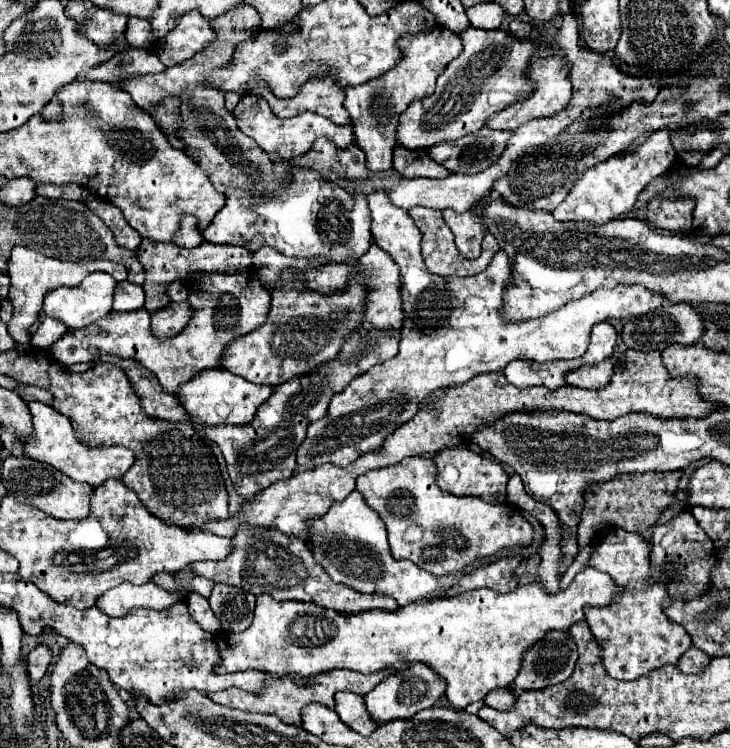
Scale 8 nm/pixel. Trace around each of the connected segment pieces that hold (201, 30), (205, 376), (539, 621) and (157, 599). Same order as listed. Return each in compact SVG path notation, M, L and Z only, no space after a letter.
M193 10L187 12L167 36L155 42L153 52L165 66L175 66L195 56L199 50L211 44L211 40L215 40L211 20Z
M205 370L193 376L181 388L181 402L193 424L247 424L253 420L255 410L269 400L275 388L267 384L253 384L227 370Z
M587 566L575 576L569 588L559 590L555 594L549 594L539 580L533 580L529 584L517 586L513 592L507 594L499 594L489 588L477 588L453 598L413 602L403 608L397 608L397 612L371 610L371 612L361 612L357 616L319 608L311 602L295 602L295 600L277 602L273 596L261 594L257 596L253 624L247 630L239 634L222 633L219 640L218 633L214 635L213 639L219 646L223 658L217 672L225 674L237 670L263 670L275 676L285 676L285 674L315 676L319 672L329 672L335 668L357 670L361 674L381 672L389 668L391 674L399 674L405 668L423 662L447 682L445 696L451 702L451 706L455 710L465 710L465 706L483 700L491 690L509 686L521 668L523 652L531 648L535 642L539 642L547 632L569 630L573 624L585 620L585 608L589 606L603 608L607 604L613 604L613 598L621 596L623 590L625 588L615 584L609 574Z
M123 582L117 588L107 590L99 600L97 608L103 610L109 616L125 616L133 608L153 608L153 610L167 610L177 602L183 602L187 598L187 590L175 590L167 592L165 588L159 588L155 582L147 584L131 584Z

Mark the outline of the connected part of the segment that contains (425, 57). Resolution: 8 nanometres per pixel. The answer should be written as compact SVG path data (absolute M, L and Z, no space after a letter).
M437 28L435 32L425 32L419 36L405 36L399 40L399 48L403 48L403 60L385 72L383 76L369 80L367 84L347 86L345 88L345 108L353 118L353 130L357 138L357 146L367 156L367 170L369 172L391 172L393 168L393 148L395 140L395 126L399 114L413 102L435 92L435 82L439 74L447 68L447 64L457 58L463 50L461 36L447 30Z

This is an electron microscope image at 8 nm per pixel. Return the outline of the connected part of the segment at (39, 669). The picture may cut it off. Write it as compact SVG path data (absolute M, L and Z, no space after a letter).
M37 646L29 652L27 670L29 670L29 678L33 684L37 684L45 676L49 662L51 662L51 650L47 646Z

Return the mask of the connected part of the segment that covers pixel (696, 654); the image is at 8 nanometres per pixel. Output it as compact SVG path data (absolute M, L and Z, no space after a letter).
M691 646L677 662L679 670L685 674L699 674L703 672L703 668L707 668L707 664L711 662L711 656L707 656L703 650Z

